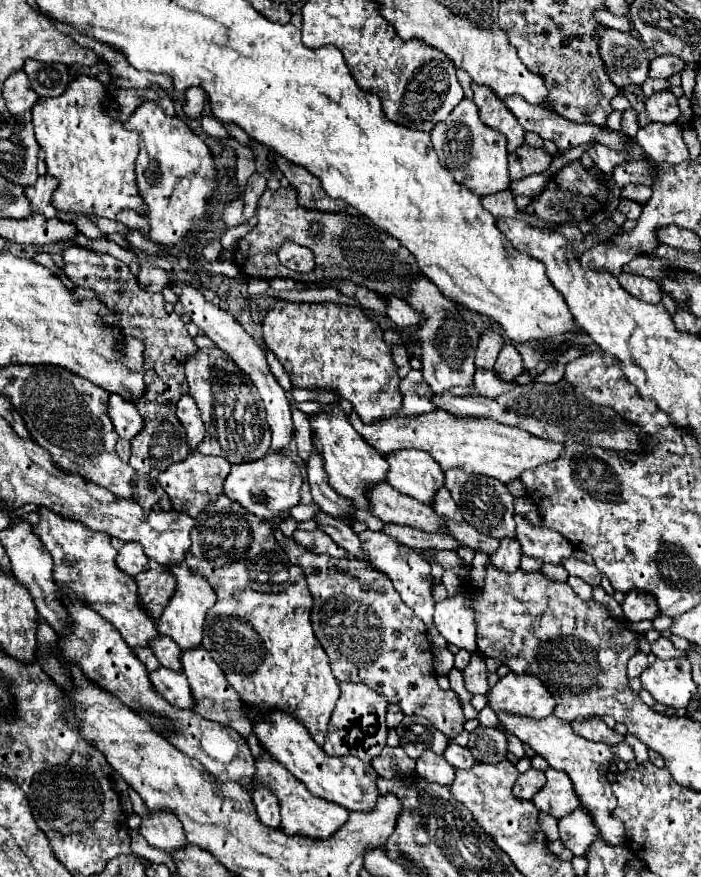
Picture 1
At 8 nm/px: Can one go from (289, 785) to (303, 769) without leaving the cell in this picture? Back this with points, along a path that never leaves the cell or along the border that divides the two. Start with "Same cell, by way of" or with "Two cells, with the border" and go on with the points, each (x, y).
Two cells, with the border (267, 753), (271, 758), (280, 762), (281, 766), (286, 767), (296, 779), (304, 783), (310, 793), (329, 801)

